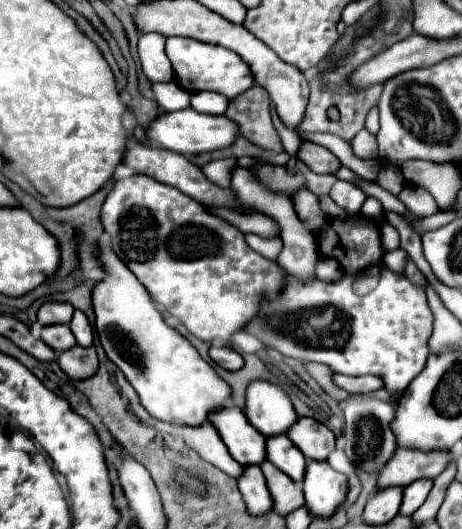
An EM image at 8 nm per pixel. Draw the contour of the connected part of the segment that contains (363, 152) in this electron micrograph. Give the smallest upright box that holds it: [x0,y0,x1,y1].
[352,129,378,157]

